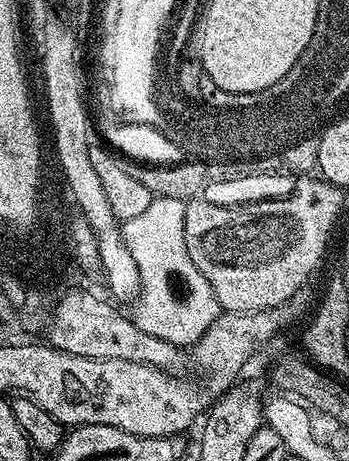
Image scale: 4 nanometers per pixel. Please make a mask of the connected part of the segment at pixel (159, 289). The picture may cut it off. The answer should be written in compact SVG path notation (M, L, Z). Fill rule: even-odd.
M157 196L152 199L150 206L146 206L145 212L123 221L122 227L126 246L130 246L130 258L134 258L140 275L140 287L134 301L136 324L154 338L162 338L171 344L191 346L196 343L198 338L202 338L202 334L206 334L208 327L215 322L217 316L221 315L222 309L220 303L214 298L214 290L210 290L210 282L206 282L206 278L202 278L198 266L194 266L194 262L190 262L190 254L186 254L185 205L185 201L178 198ZM175 276L184 283L184 293L181 296L176 293L176 288L172 285L172 279Z

